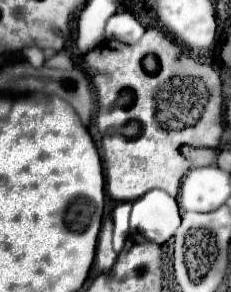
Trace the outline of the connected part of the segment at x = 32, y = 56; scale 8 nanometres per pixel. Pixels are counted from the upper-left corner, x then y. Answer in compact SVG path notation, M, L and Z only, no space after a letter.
M27 47L25 51L21 51L21 59L29 61L33 67L41 67L43 61L45 61L41 49L37 49L37 47Z

